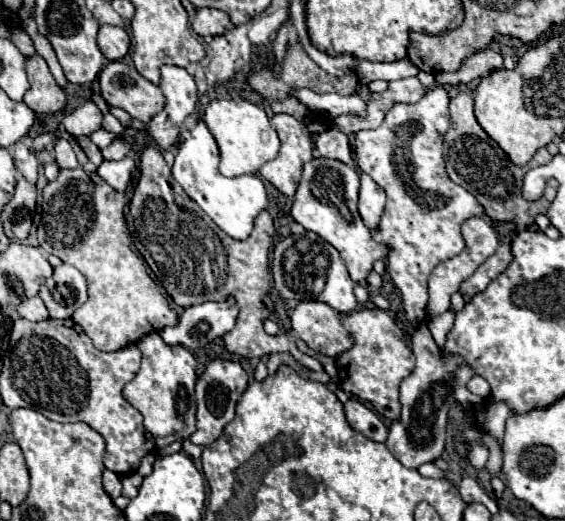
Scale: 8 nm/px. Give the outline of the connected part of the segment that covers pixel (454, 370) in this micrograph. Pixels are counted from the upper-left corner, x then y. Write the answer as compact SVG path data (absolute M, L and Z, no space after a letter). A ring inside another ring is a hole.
M421 325L415 329L413 337L413 355L417 357L413 373L403 379L401 383L401 419L395 421L389 429L389 437L385 441L387 449L409 469L417 469L423 463L435 461L443 449L445 449L445 427L447 427L447 415L453 403L459 403L465 409L479 409L483 407L485 399L479 395L473 395L467 389L467 383L471 377L475 377L475 371L467 367L465 359L459 359L459 355L447 355L445 349L439 349L433 341L427 325Z

